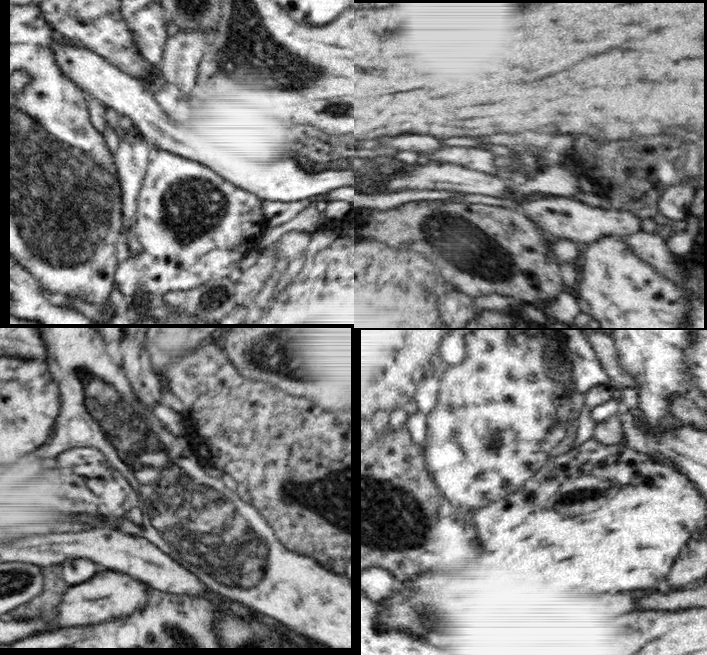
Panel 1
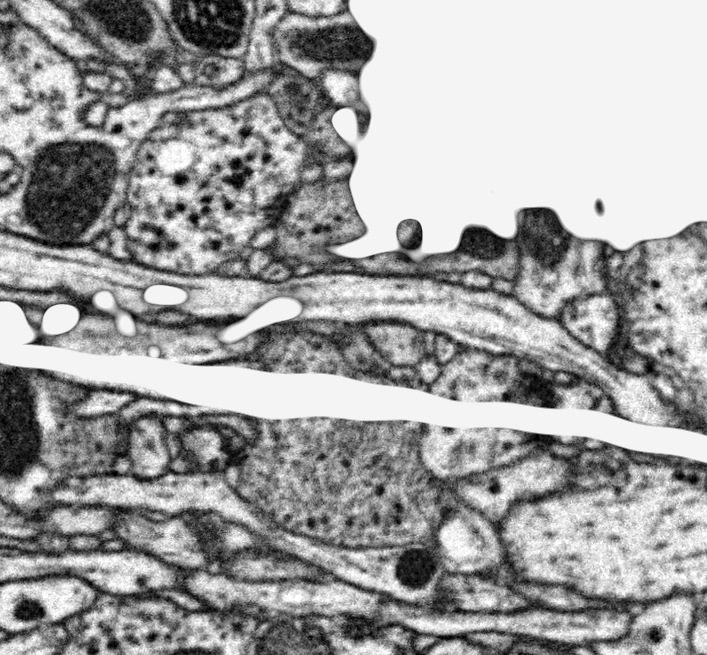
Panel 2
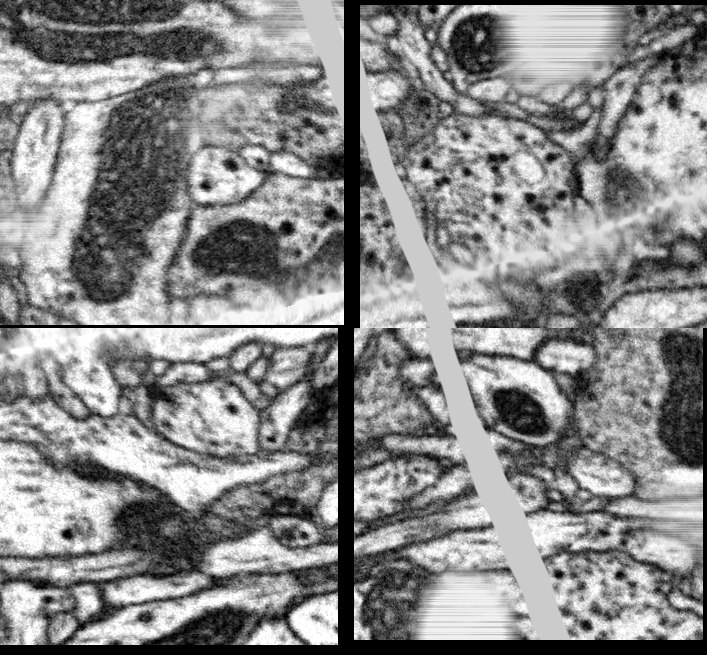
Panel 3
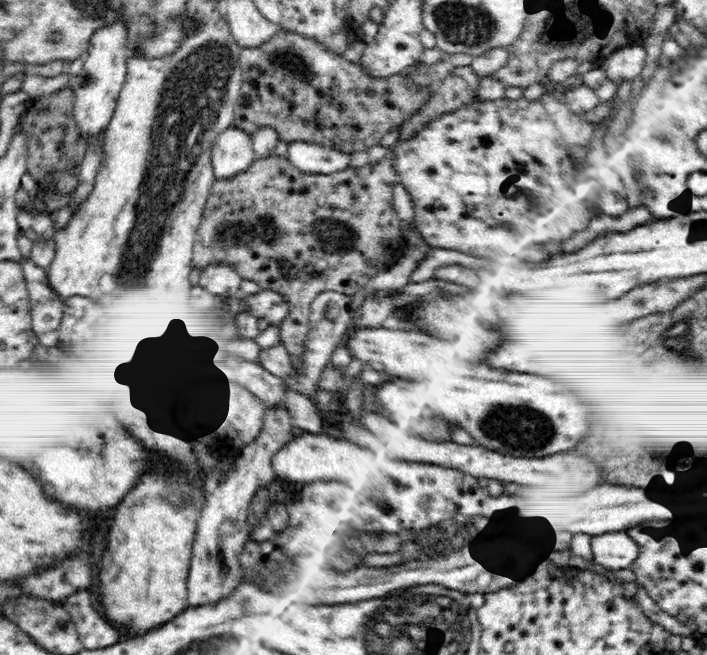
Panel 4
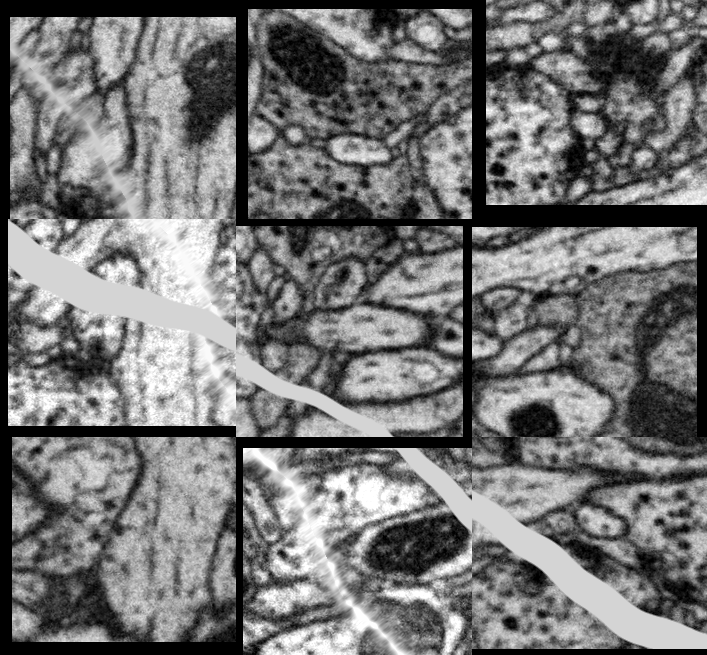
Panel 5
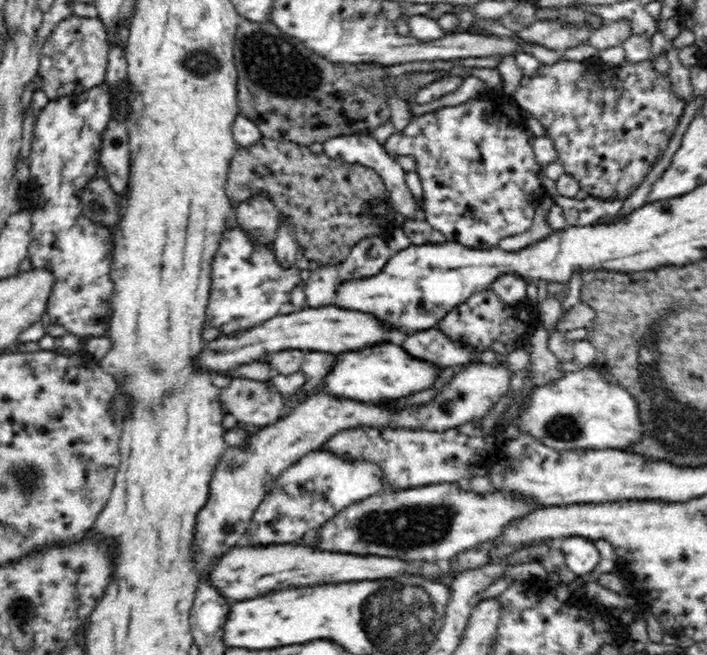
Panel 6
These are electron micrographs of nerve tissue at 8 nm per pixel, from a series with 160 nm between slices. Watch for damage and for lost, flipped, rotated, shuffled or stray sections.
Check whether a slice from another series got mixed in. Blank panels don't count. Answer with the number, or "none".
none

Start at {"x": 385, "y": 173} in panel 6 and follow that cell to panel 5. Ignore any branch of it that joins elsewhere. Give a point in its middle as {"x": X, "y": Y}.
{"x": 352, "y": 149}

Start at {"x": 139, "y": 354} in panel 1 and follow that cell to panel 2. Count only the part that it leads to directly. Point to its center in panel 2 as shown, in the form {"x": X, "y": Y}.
{"x": 149, "y": 457}

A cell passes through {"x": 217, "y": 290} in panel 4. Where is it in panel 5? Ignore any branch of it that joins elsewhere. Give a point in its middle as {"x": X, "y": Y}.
{"x": 237, "y": 240}

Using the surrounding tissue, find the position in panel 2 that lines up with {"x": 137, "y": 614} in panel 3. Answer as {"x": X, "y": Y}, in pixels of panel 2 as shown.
{"x": 565, "y": 645}

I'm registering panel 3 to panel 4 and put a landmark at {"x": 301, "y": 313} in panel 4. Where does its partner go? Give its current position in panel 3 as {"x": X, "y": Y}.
{"x": 319, "y": 313}

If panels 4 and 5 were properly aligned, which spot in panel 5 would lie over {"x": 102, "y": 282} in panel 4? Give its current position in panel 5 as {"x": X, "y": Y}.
{"x": 139, "y": 251}

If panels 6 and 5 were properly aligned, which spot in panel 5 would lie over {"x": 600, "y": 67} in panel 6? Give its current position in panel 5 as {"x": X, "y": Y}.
{"x": 610, "y": 20}

